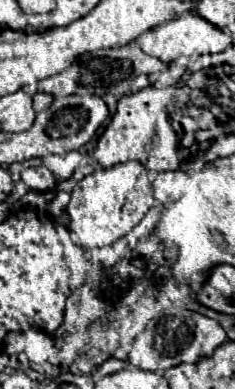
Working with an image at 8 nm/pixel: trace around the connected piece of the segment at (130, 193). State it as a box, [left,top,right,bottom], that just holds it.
[66,162,154,246]

